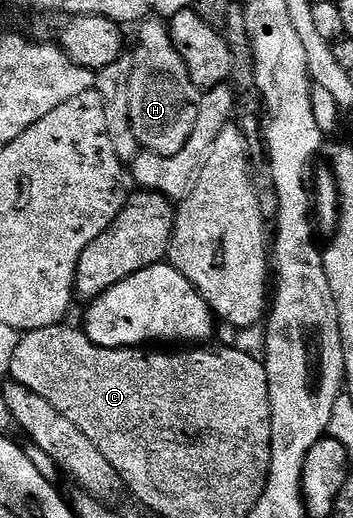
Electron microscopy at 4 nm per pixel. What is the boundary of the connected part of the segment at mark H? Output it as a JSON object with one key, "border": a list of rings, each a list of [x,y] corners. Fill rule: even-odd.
{"border":[[[145,19],[139,22],[138,29],[140,42],[130,53],[130,123],[141,150],[159,157],[178,155],[178,151],[186,147],[194,123],[198,123],[202,93],[194,87],[190,71],[186,71],[186,63],[182,63],[182,55],[178,55],[172,43],[169,26],[160,19]]]}

